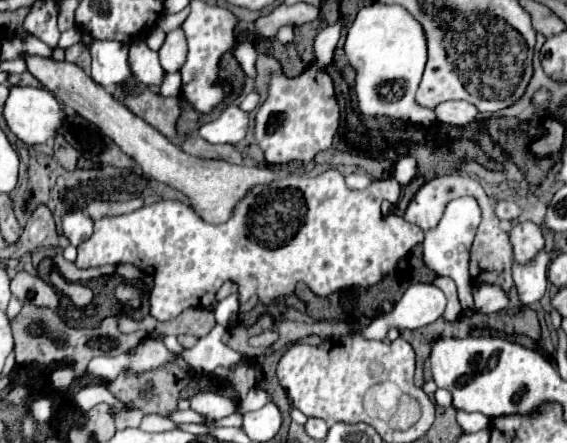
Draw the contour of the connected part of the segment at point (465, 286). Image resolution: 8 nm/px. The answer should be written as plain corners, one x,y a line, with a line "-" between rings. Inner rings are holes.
461,196
455,198
447,204
445,214
437,228
425,232
423,240
423,260
425,264
435,270
441,276
449,276
459,290
459,302
463,308
465,316
473,316
475,306
473,306
473,294
471,294
471,278
469,278
469,246
473,242
477,226
481,222
481,208
475,198
471,196

